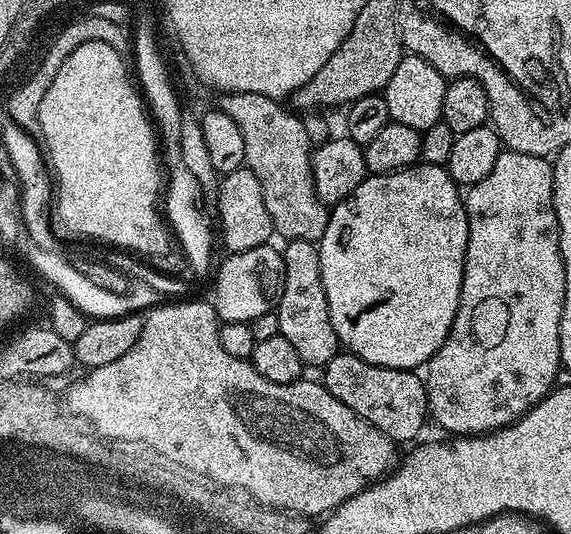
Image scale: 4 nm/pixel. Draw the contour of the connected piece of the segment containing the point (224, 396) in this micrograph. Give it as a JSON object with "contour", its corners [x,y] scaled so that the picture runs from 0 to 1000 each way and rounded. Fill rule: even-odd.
{"contour":[[[317,562],[298,564],[303,566],[298,573],[275,573],[268,582],[263,579],[252,590],[254,612],[243,637],[236,637],[236,644],[229,644],[229,652],[222,659],[215,659],[215,667],[208,667],[208,674],[194,674],[194,682],[180,682],[173,689],[156,693],[144,715],[135,712],[126,717],[131,727],[130,755],[142,757],[144,773],[154,773],[156,783],[170,787],[172,798],[177,798],[177,805],[182,805],[184,813],[198,813],[208,820],[256,820],[257,826],[275,835],[275,841],[289,843],[303,858],[315,858],[317,865],[331,865],[333,873],[345,875],[345,878],[361,878],[373,895],[382,895],[387,903],[436,908],[438,918],[445,918],[452,933],[462,934],[462,942],[482,949],[482,953],[496,951],[524,963],[529,963],[532,955],[581,959],[588,948],[599,948],[615,929],[622,929],[632,918],[641,918],[657,903],[665,903],[690,878],[699,858],[699,848],[695,850],[697,830],[690,822],[680,820],[671,809],[664,809],[664,801],[657,801],[657,794],[643,794],[643,787],[636,787],[636,779],[629,779],[629,772],[615,772],[615,764],[608,764],[608,757],[601,757],[601,749],[587,749],[587,742],[580,742],[580,734],[560,713],[522,712],[510,719],[482,719],[475,712],[461,712],[461,704],[454,704],[454,697],[447,697],[441,676],[403,667],[392,655],[391,644],[384,644],[387,614],[371,564],[310,564]]]}

